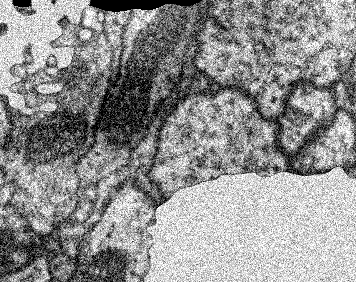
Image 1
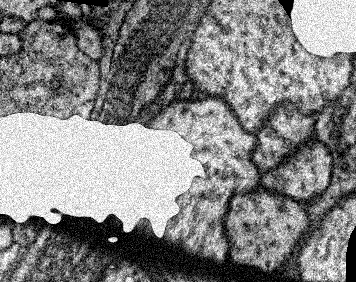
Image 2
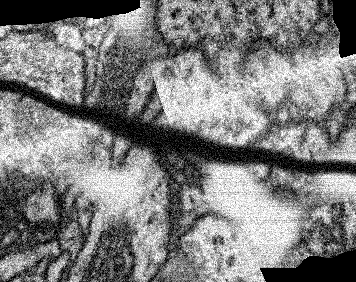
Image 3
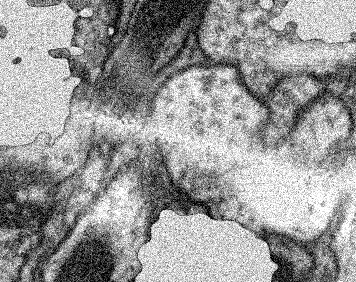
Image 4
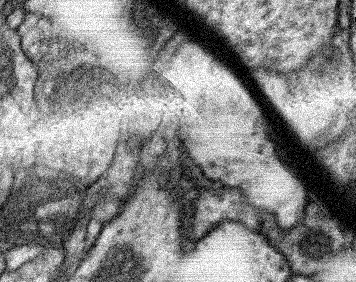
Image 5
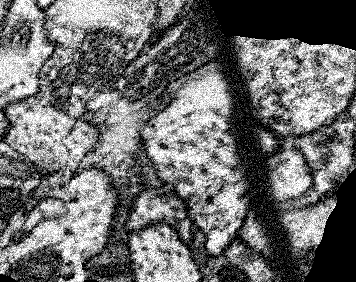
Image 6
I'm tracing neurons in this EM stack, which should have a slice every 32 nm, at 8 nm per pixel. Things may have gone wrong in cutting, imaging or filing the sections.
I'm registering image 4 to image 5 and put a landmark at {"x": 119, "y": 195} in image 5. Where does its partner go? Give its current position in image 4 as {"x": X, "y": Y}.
{"x": 93, "y": 192}

